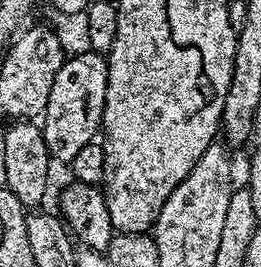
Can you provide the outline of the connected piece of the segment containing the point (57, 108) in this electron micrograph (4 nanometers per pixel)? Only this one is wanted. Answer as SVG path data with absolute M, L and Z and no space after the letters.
M94 50L65 57L58 76L54 76L54 88L50 88L48 103L42 115L42 129L46 148L57 162L70 164L82 147L97 141L104 124L106 84L108 83L108 59Z

